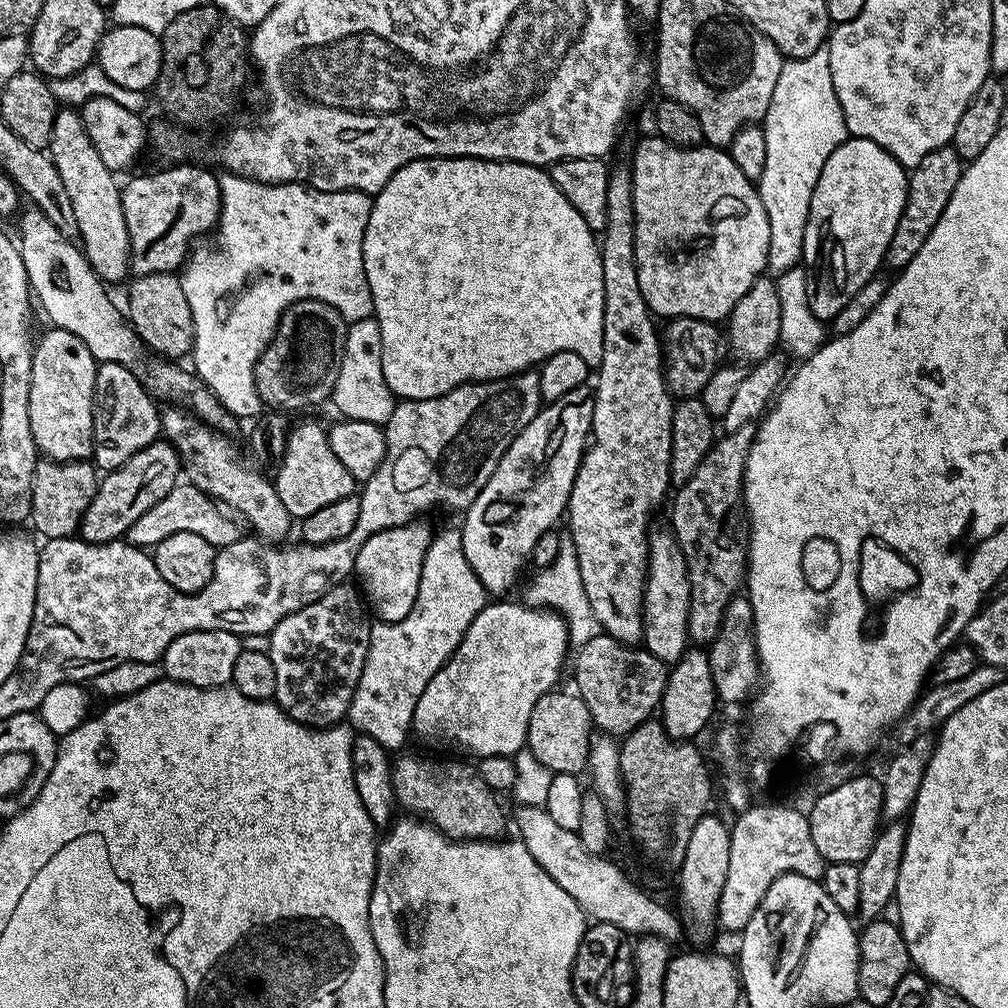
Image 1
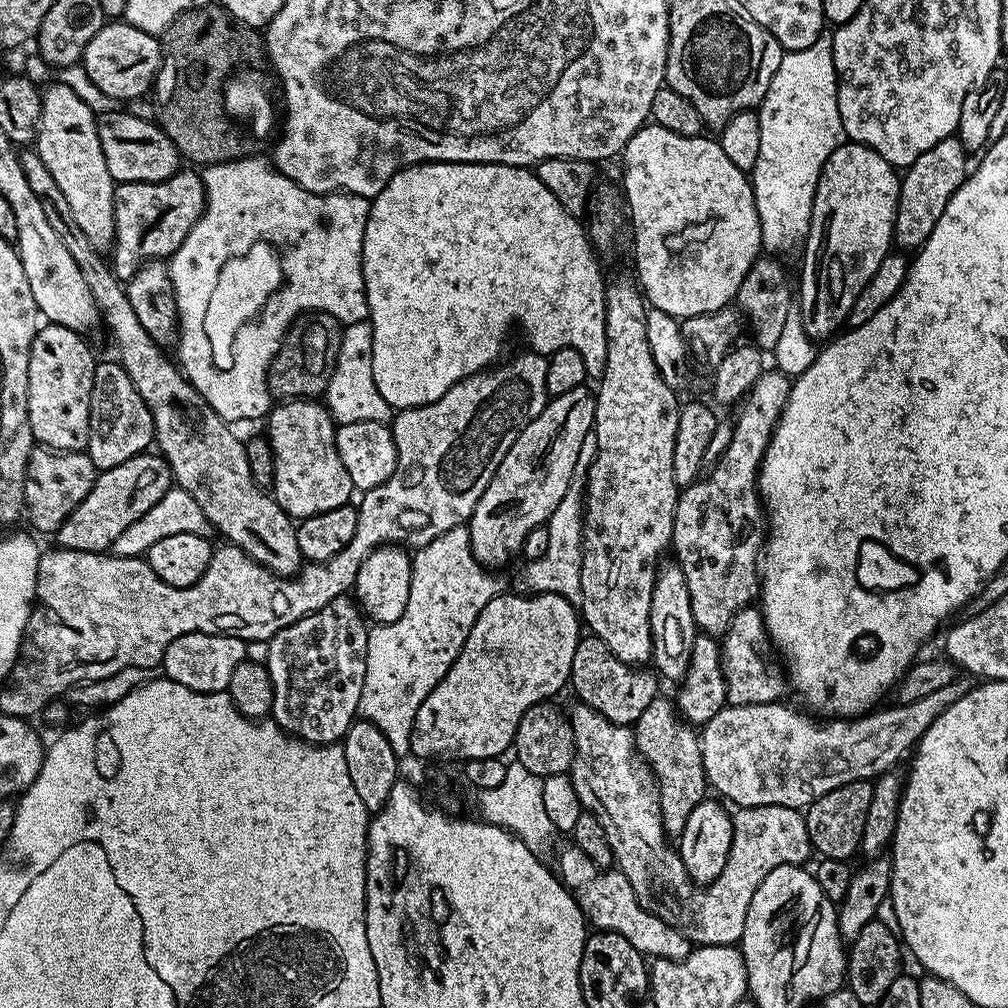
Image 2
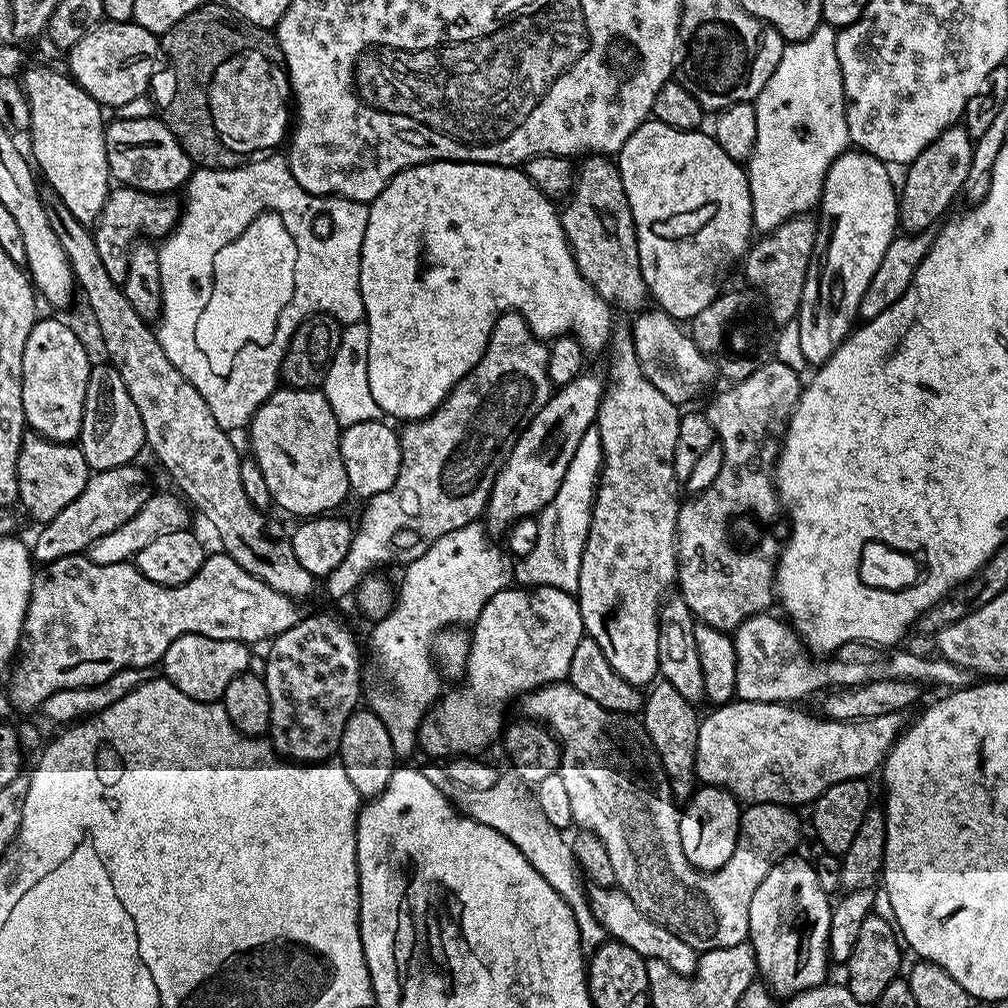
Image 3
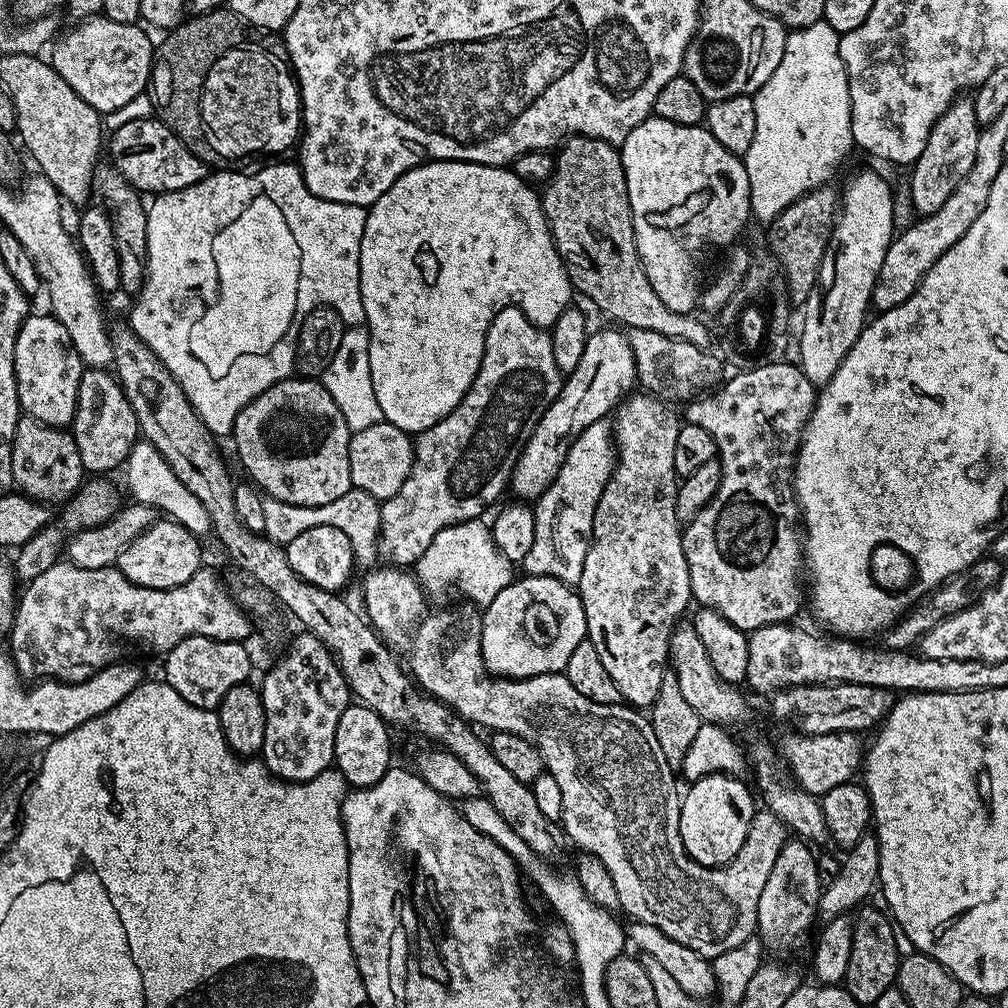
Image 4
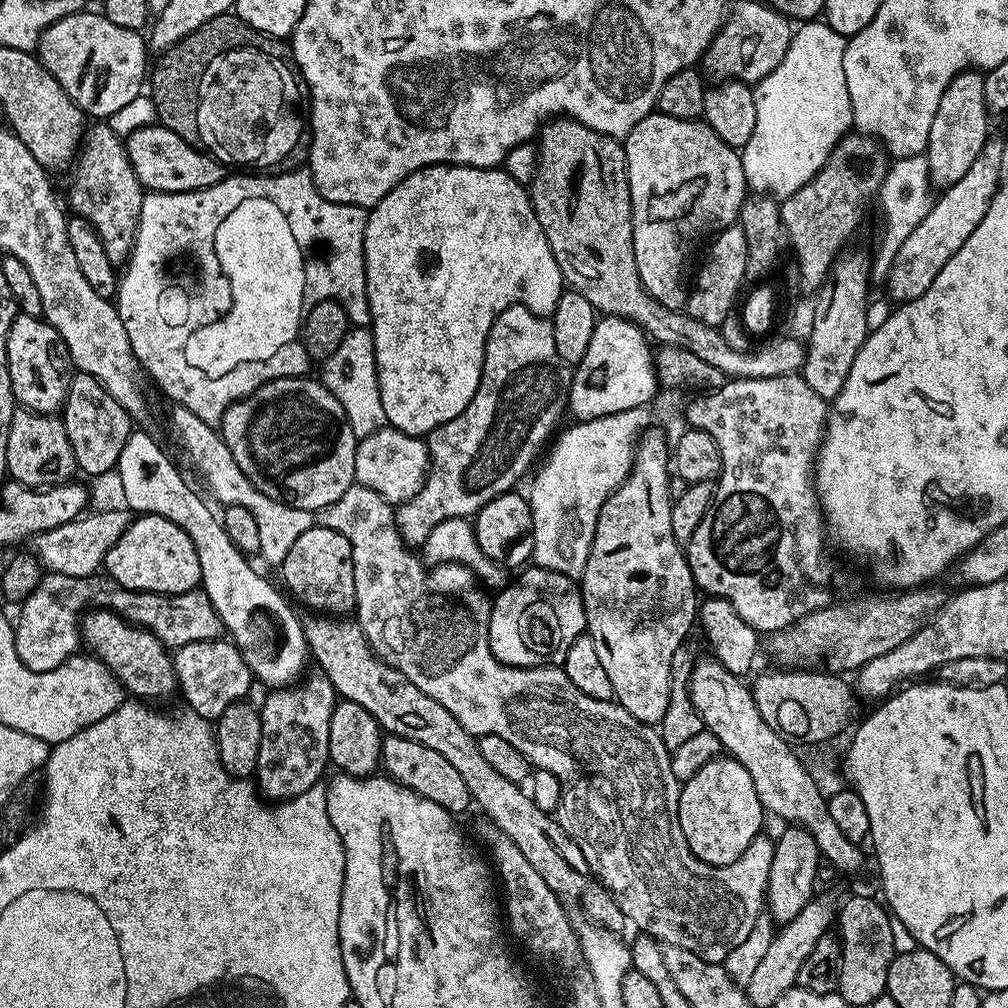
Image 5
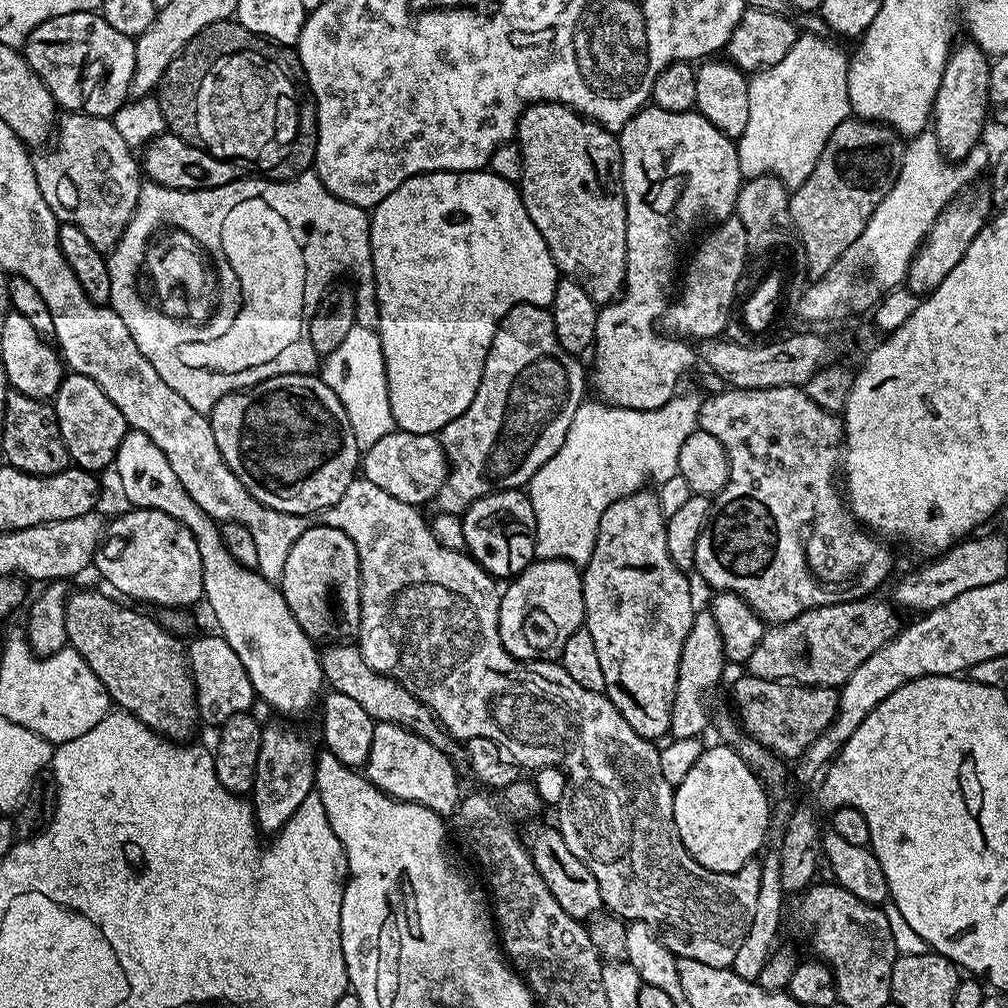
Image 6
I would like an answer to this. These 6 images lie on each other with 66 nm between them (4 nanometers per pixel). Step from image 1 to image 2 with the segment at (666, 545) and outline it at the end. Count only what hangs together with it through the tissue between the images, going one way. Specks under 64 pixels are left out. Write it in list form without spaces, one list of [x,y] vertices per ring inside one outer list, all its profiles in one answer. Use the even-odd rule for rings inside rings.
[[[668,563],[657,571],[654,594],[650,598],[650,634],[652,635],[650,664],[663,679],[665,676],[668,680],[679,682],[684,679],[686,670],[690,666],[690,650],[694,646],[698,629],[694,622],[694,610],[690,610],[690,590],[686,586],[686,574],[682,574],[679,564]]]

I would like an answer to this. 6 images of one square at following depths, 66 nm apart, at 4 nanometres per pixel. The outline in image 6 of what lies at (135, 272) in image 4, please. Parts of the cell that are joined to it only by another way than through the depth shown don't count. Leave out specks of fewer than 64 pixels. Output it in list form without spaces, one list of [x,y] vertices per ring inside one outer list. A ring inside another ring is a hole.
[[[85,112],[61,115],[54,132],[54,143],[47,150],[37,152],[40,153],[32,156],[34,178],[38,178],[38,190],[42,190],[42,198],[46,198],[46,206],[50,206],[57,221],[60,224],[78,226],[78,230],[82,230],[82,234],[90,238],[90,246],[105,254],[111,252],[122,238],[138,206],[138,194],[142,183],[141,161],[137,153],[122,139],[122,134],[118,134],[115,119],[106,116],[87,116]]]

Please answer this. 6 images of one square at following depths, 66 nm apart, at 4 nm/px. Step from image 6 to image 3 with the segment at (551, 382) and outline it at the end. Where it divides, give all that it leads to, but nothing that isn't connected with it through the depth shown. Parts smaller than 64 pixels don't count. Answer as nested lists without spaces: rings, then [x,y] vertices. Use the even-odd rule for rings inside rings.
[[[514,311],[501,314],[494,322],[490,342],[474,370],[463,376],[452,387],[452,393],[428,416],[405,423],[399,429],[402,450],[400,473],[390,490],[367,497],[365,504],[368,505],[360,518],[360,528],[358,524],[355,529],[346,558],[326,577],[328,592],[334,599],[351,597],[365,576],[379,569],[376,568],[379,564],[408,565],[422,557],[442,535],[479,521],[485,515],[494,478],[498,478],[522,430],[530,426],[530,422],[554,394],[547,362],[548,344],[532,333],[526,318]]]

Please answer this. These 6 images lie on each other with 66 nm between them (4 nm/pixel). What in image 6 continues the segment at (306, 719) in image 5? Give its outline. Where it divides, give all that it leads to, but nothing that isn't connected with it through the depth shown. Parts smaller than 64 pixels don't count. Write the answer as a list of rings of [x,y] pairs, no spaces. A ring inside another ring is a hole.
[[[268,722],[263,725],[262,750],[258,756],[258,770],[254,774],[254,786],[250,793],[252,812],[256,815],[256,827],[261,833],[275,834],[290,822],[290,818],[306,802],[308,795],[314,791],[316,782],[317,749],[312,749],[311,744],[294,728],[288,724],[274,724]]]

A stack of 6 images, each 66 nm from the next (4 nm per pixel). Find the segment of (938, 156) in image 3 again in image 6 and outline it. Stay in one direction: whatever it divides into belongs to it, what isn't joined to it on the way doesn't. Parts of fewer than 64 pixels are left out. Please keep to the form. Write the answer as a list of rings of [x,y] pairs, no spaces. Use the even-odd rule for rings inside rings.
[[[975,42],[957,43],[946,62],[942,86],[938,86],[934,109],[934,133],[940,143],[943,155],[948,160],[964,160],[981,143],[984,119],[990,116],[990,70],[992,65],[988,53],[983,52]]]

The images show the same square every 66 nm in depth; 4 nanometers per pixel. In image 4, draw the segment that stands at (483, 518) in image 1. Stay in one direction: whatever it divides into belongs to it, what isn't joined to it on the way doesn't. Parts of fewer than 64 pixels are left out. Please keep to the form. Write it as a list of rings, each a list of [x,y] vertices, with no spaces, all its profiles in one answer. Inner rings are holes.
[[[612,328],[593,331],[589,335],[582,362],[578,362],[577,368],[567,373],[558,398],[542,414],[538,426],[534,426],[512,471],[510,492],[516,495],[513,497],[517,501],[539,500],[540,493],[551,486],[558,470],[562,470],[562,462],[566,460],[566,454],[578,434],[582,434],[586,426],[594,426],[594,422],[605,419],[621,403],[622,398],[633,391],[637,383],[634,350],[623,331]]]

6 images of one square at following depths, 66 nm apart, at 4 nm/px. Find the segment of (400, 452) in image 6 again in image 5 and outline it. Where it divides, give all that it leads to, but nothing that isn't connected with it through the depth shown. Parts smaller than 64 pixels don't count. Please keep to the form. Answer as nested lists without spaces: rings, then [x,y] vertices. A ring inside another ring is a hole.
[[[391,426],[379,428],[357,443],[354,454],[355,483],[374,490],[393,506],[404,504],[424,488],[428,476],[428,446],[419,436],[411,436]]]

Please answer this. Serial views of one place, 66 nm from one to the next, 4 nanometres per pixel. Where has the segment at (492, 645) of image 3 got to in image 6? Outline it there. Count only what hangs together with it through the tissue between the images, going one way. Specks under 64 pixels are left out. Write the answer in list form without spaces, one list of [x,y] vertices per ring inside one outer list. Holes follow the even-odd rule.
[[[537,559],[509,584],[512,585],[503,589],[498,614],[502,646],[514,658],[525,662],[533,658],[552,660],[559,657],[566,646],[566,638],[584,624],[584,578],[581,569],[568,560]]]

